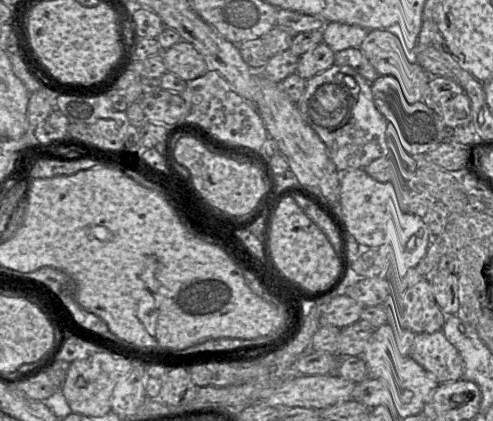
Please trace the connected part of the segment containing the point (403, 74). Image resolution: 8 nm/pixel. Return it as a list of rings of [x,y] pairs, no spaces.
[[[370,30],[359,48],[348,48],[335,53],[335,64],[349,66],[369,83],[380,75],[392,75],[401,84],[405,99],[409,103],[423,101],[430,77],[415,61],[413,52],[406,52],[405,44],[387,30]]]

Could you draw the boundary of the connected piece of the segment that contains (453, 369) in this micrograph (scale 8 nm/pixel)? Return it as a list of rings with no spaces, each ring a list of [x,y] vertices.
[[[442,331],[416,334],[409,356],[439,383],[463,378],[463,359]]]

